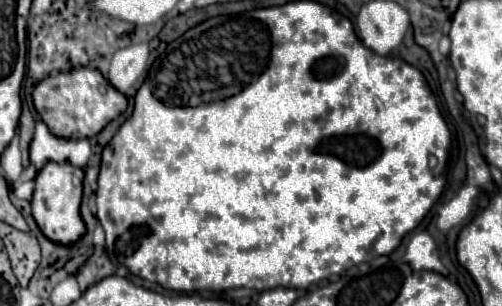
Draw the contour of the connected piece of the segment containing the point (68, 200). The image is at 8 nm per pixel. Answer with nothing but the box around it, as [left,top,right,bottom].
[32,163,86,245]

